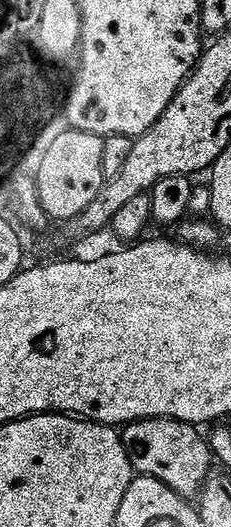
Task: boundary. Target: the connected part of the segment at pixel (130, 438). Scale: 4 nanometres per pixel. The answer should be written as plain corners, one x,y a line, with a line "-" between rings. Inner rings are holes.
139,419
137,423
129,423
123,428
122,438
124,448
132,462
132,470
137,476
157,479
162,481
174,493
185,497
196,497
200,494
200,488
204,486
210,472
214,467
212,450
208,447
207,438
199,435
197,428
190,423
183,423
177,419

